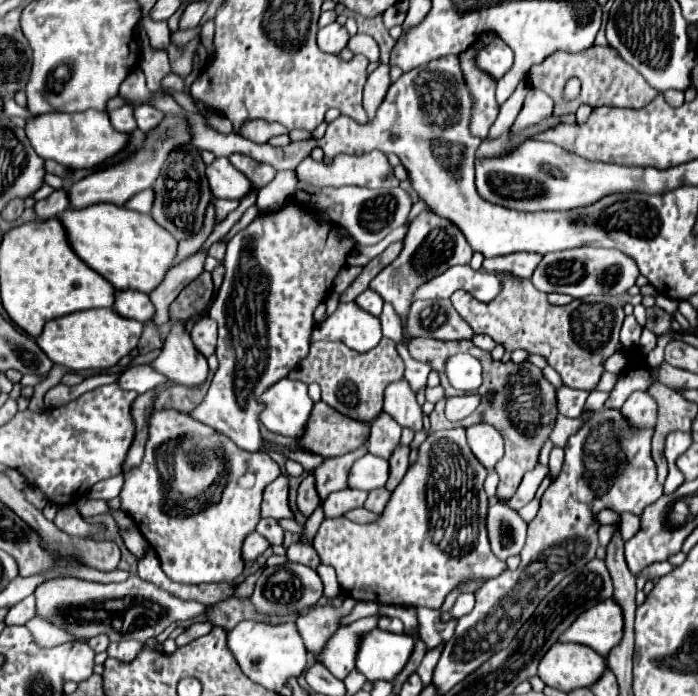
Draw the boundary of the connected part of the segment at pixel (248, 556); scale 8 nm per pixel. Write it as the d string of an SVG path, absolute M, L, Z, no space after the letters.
M250 533L248 537L246 537L246 541L244 541L244 547L242 547L242 553L244 553L244 561L246 563L252 563L252 561L256 561L266 549L270 547L270 543L268 543L268 539L266 537L262 537L260 533Z

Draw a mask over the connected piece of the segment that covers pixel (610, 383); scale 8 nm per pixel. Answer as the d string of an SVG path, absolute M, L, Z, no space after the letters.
M604 371L595 391L611 391L617 382L618 376Z

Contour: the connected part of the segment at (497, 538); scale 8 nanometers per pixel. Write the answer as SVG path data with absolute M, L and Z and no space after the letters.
M494 503L488 507L486 527L492 553L498 559L506 561L510 555L518 555L522 551L528 523L518 515L518 511L504 503Z

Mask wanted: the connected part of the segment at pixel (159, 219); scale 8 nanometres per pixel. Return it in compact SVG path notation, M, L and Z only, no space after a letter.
M194 145L178 147L176 151L170 153L160 177L154 183L156 203L152 207L152 219L160 227L164 227L168 233L172 233L172 237L176 241L196 235L204 225L204 215L206 215L206 209L212 199L204 169L206 169L206 165L200 157L200 151Z

